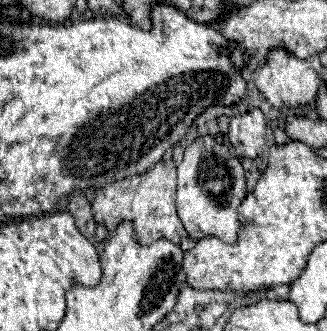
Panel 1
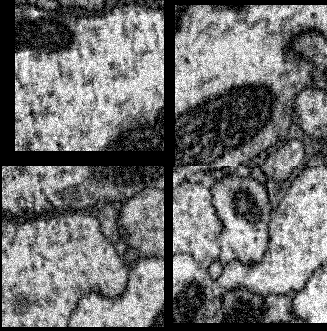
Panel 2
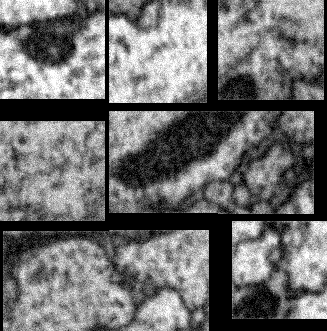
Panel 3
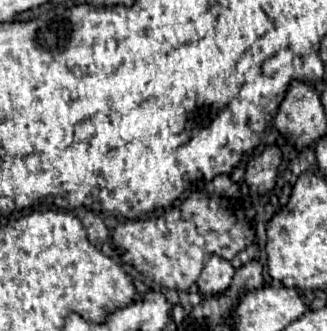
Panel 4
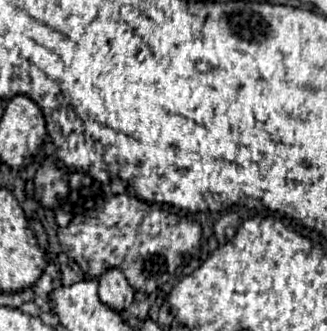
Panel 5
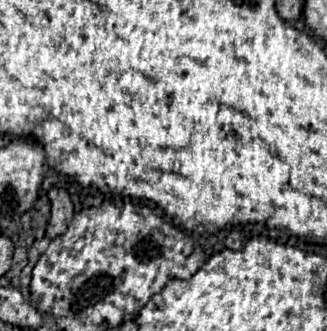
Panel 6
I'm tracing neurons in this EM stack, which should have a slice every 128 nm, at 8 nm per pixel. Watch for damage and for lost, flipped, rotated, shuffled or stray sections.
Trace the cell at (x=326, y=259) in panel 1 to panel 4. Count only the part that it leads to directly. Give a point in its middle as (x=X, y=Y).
(x=264, y=314)

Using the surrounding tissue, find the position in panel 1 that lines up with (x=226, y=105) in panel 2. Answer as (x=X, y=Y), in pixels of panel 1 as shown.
(x=194, y=82)

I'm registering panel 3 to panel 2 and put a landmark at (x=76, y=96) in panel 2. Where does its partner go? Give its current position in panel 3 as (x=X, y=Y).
(x=56, y=133)

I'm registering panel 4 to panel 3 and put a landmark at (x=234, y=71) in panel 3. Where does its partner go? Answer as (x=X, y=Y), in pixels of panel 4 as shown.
(x=216, y=63)

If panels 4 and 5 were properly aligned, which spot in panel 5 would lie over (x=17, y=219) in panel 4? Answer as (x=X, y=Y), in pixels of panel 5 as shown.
(x=305, y=225)

